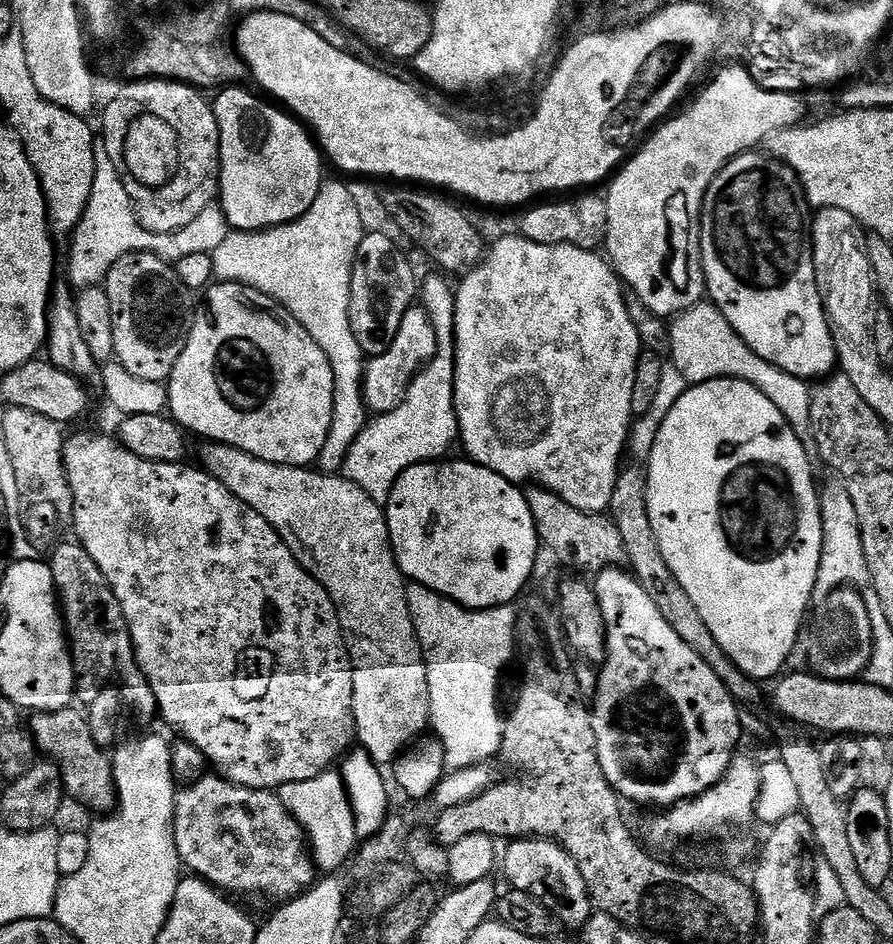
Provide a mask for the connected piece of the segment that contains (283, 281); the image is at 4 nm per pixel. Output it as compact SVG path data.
M332 180L321 183L318 198L296 220L286 224L268 226L265 232L238 232L232 236L234 244L234 272L224 272L218 276L221 283L248 284L262 294L274 298L302 326L308 329L310 338L322 346L330 358L330 370L338 378L364 378L366 358L354 330L350 330L350 286L352 285L352 263L358 254L358 246L368 231L368 225L360 217L360 208L352 197L352 192L344 184Z

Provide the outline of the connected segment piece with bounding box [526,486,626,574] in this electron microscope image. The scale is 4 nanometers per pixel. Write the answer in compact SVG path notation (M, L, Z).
M532 486L526 495L541 545L547 551L549 548L566 567L577 568L580 574L595 574L603 568L615 568L625 563L622 534L615 520L598 512L578 510L549 488Z

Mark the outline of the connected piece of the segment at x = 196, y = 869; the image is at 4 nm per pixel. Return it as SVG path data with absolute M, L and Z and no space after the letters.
M206 774L198 782L185 784L177 791L172 829L174 830L174 842L180 855L181 865L187 871L188 868L192 871L189 873L195 874L199 879L207 880L209 884L215 886L217 889L223 890L225 893L245 892L248 896L264 895L269 896L272 900L276 900L275 902L287 902L296 899L297 896L301 895L317 879L318 869L310 855L310 848L306 843L304 828L288 813L288 807L282 803L279 795L275 791L266 788L238 786L234 782L224 779L219 774Z

